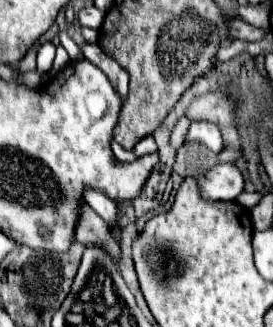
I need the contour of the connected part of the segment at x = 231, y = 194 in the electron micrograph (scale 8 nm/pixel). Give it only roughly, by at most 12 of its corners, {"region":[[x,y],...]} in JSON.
{"region":[[218,164],[196,178],[206,198],[234,200],[244,192],[236,164]]}

